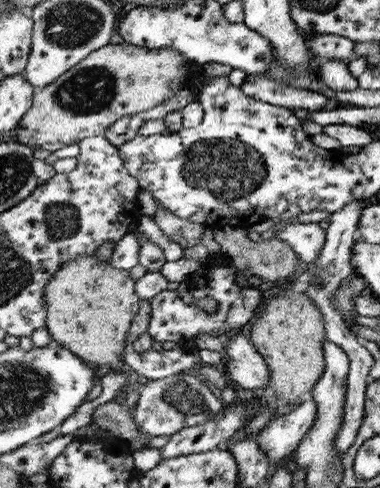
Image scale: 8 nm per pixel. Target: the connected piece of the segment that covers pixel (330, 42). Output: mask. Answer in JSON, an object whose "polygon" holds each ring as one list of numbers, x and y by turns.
{"polygon":[[315,34,309,41,309,48,314,59,330,57,349,62,355,58,354,41,332,34]]}

